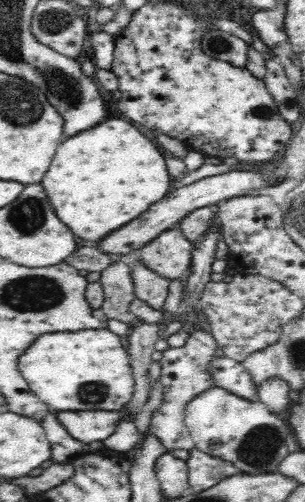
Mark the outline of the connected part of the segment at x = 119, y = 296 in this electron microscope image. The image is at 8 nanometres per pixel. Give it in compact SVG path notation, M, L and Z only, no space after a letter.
M113 257L111 262L99 271L98 284L103 289L100 308L107 318L127 324L137 321L137 317L130 311L130 304L138 299L133 270L127 262Z

